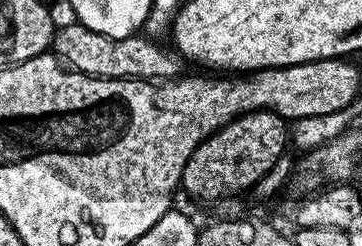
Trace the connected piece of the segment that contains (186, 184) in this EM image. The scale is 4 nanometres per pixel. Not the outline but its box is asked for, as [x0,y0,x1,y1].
[181,110,287,202]

